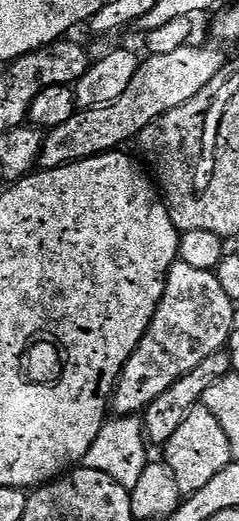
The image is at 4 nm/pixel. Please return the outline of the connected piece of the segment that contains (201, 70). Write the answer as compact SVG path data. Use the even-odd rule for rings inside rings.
M184 46L173 50L173 54L161 54L160 56L147 56L144 64L140 63L131 76L129 86L111 104L101 104L97 108L84 108L76 111L69 118L69 122L61 122L61 126L50 129L44 135L43 148L39 151L37 161L40 169L59 168L62 164L76 164L79 160L88 160L94 156L100 156L102 152L114 152L126 140L134 141L149 122L156 120L161 114L189 102L205 86L209 86L216 79L215 75L223 68L223 56L215 48L191 48Z

